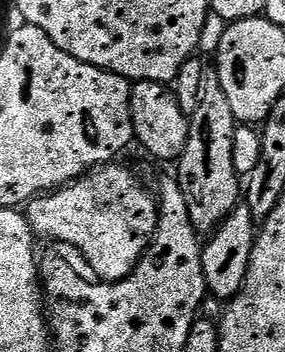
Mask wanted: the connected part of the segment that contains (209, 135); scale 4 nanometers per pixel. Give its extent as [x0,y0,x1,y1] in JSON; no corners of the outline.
[177,77,241,236]

